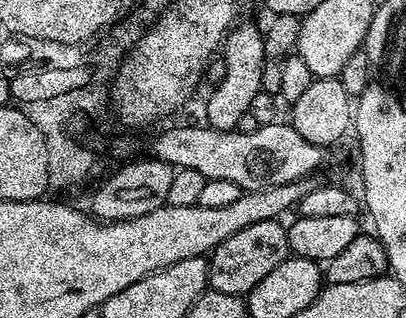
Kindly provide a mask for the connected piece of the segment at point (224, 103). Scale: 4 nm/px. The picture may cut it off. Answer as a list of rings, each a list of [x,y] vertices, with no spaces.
[[[242,23],[232,27],[223,40],[221,51],[226,61],[225,77],[211,89],[205,107],[206,124],[219,131],[236,130],[241,117],[252,110],[251,105],[263,89],[262,75],[267,66],[268,44],[263,43],[262,33],[253,24]]]

